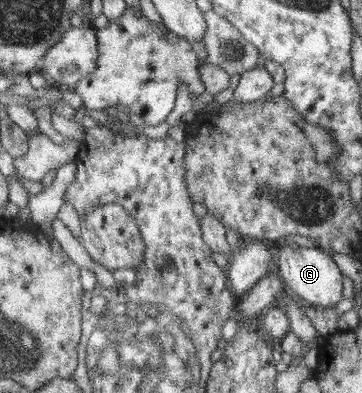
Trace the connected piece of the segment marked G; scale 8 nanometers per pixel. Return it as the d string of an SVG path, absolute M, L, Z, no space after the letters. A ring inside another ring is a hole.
M288 241L278 251L278 267L276 269L282 273L287 291L300 299L301 302L328 308L336 305L342 299L342 279L344 275L325 250L294 247Z

